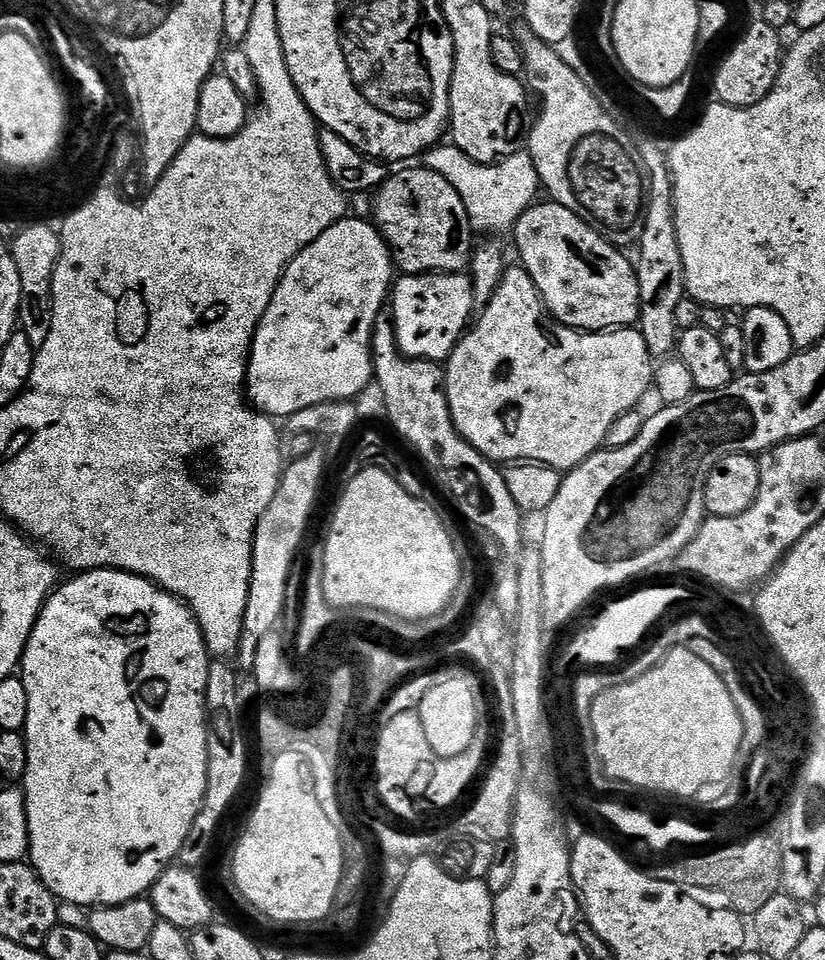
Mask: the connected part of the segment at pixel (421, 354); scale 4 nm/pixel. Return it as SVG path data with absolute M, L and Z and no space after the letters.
M467 271L401 275L390 293L390 319L396 325L396 345L403 356L412 360L447 361L469 327L475 308L474 286Z

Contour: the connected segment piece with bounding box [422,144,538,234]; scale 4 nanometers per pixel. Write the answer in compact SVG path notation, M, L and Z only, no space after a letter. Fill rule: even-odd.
M439 144L424 153L422 164L447 178L462 198L473 231L488 232L484 234L500 234L496 232L511 231L515 227L517 218L526 207L524 187L530 178L538 178L533 158L526 150L518 150L497 164L480 164L458 150L456 145Z

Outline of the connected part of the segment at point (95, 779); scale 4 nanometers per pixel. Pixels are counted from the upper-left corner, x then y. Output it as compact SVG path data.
M94 568L81 571L73 576L76 577L73 580L66 581L65 584L63 581L45 602L44 608L36 620L34 630L26 642L24 656L20 660L18 675L26 686L26 698L30 701L30 714L26 718L26 726L23 731L26 738L26 774L22 781L22 791L26 802L26 814L28 815L28 856L32 867L36 869L44 885L54 893L57 901L74 902L79 908L91 910L105 908L106 906L118 906L122 902L138 900L145 894L151 893L160 875L179 857L182 842L186 842L186 834L190 834L190 826L194 826L194 818L198 818L198 810L202 810L202 802L208 789L208 711L204 709L204 695L206 694L210 653L195 614L184 605L182 600L176 596L171 596L166 589L160 588L153 580L147 580L138 574L119 572L116 568Z

